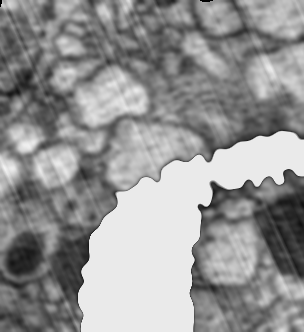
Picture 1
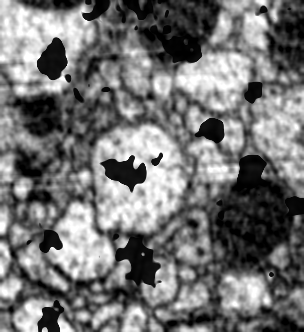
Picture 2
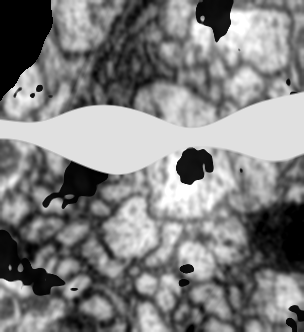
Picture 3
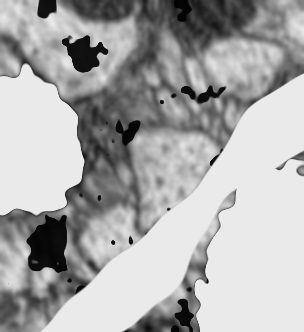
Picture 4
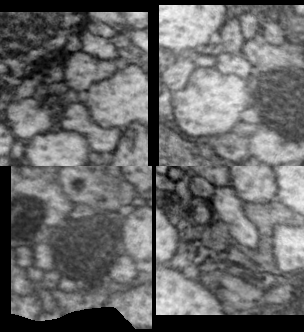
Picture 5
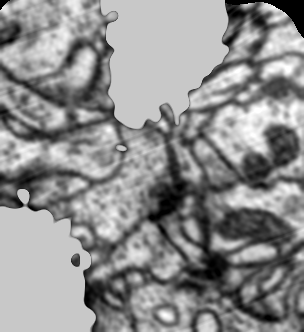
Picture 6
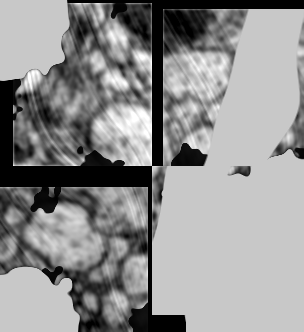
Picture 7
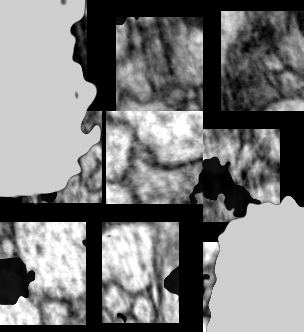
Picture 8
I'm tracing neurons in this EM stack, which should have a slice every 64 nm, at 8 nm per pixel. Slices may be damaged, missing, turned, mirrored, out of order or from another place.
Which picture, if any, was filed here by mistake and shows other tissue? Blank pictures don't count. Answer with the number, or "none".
6

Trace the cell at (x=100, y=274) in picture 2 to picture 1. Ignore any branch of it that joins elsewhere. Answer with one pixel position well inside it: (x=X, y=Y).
(x=113, y=91)

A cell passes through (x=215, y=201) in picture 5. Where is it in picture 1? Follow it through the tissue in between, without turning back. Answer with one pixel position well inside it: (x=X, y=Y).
(x=195, y=47)

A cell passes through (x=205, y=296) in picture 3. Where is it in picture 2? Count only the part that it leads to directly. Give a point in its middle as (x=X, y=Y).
(x=196, y=295)

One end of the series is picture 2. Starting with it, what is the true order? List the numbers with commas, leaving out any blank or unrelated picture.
2, 4, 8, 3, 7, 1, 5

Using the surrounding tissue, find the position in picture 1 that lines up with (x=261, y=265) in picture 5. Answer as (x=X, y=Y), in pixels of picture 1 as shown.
(x=240, y=97)

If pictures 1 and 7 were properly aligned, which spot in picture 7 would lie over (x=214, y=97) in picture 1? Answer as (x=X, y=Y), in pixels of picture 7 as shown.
(x=41, y=120)

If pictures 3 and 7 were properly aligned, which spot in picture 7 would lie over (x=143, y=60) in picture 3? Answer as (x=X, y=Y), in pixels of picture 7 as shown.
(x=89, y=92)

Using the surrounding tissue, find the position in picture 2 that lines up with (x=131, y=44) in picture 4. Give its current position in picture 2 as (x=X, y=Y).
(x=82, y=36)

